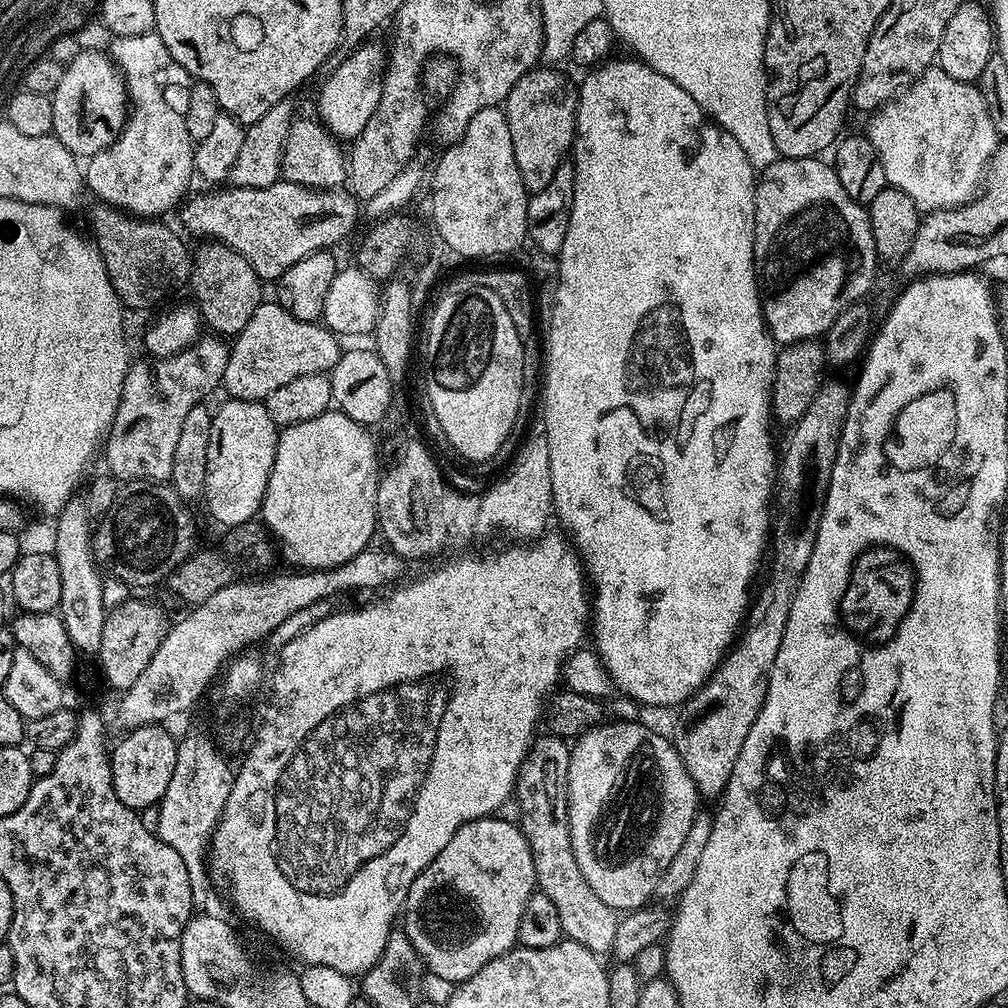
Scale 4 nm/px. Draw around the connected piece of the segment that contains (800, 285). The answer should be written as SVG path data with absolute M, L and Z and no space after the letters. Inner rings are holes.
M824 158L776 159L759 173L756 181L754 262L764 305L764 321L777 345L823 337L844 308L863 301L876 280L876 247L865 205L859 204L838 182L838 174Z

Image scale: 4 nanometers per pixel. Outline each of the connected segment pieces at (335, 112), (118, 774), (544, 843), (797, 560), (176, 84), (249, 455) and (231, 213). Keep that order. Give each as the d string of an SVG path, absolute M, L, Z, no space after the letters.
M368 42L350 54L338 70L327 73L328 81L320 88L318 116L333 136L344 142L352 142L362 134L366 122L370 122L380 101L380 87L384 85L385 67L385 53L380 53L372 42Z
M157 723L130 729L117 739L120 741L111 749L114 794L118 794L128 808L155 809L166 792L173 777L177 748L177 737L171 736L166 728Z
M547 734L548 736L541 735L539 739L533 743L532 747L528 750L528 757L522 762L520 771L516 774L516 787L514 789L514 799L518 806L521 808L521 816L518 821L518 827L520 833L526 838L526 842L530 846L530 854L534 858L534 874L536 875L536 882L539 891L546 894L546 898L550 898L550 902L554 902L554 910L558 910L558 922L560 923L561 933L567 939L578 942L582 946L586 946L586 950L595 952L597 954L611 953L614 946L615 928L618 921L617 913L610 906L606 906L602 902L602 898L598 898L598 894L594 894L594 890L590 890L590 886L584 878L582 878L582 872L578 870L578 864L574 858L574 850L572 849L572 843L570 842L570 836L568 834L568 754L570 751L569 745L565 743L561 737L555 734Z
M829 382L821 383L820 388L816 392L814 402L810 402L810 406L802 414L802 418L796 421L792 432L788 436L788 445L784 448L784 457L780 460L780 468L778 464L778 488L780 484L780 513L775 513L774 523L770 528L770 559L767 561L766 568L769 568L768 577L764 580L764 585L759 588L754 596L754 603L748 609L746 623L743 625L742 631L737 635L733 645L724 654L723 661L719 668L713 672L710 679L704 683L696 693L688 700L684 701L682 707L679 709L680 717L676 720L676 733L671 733L670 739L676 746L676 752L682 758L682 762L690 778L696 784L697 793L704 794L704 792L716 792L716 794L723 793L725 786L728 784L728 779L732 773L734 762L738 758L738 754L742 750L742 742L746 742L746 734L750 734L750 726L754 726L754 718L758 718L762 702L766 698L766 690L768 689L768 679L770 678L770 670L774 666L774 658L778 658L778 650L782 646L782 634L786 626L786 618L790 614L790 606L792 605L792 595L795 594L797 586L800 584L802 574L806 570L806 566L810 562L810 554L812 553L812 543L816 540L816 532L820 528L820 510L824 507L824 493L828 490L828 483L830 482L830 474L832 467L836 461L836 451L840 445L840 431L844 425L844 415L848 412L848 402L850 399L850 388L846 383L844 384L828 384Z
M154 30L137 36L118 36L111 42L110 55L116 67L126 77L131 108L120 137L106 146L106 150L98 150L98 154L87 157L86 167L83 169L84 183L87 191L93 192L98 198L96 200L105 205L112 205L135 217L160 218L164 216L163 212L170 211L172 207L175 209L189 195L188 187L194 181L194 142L190 138L190 130L186 130L183 111L179 107L176 109L168 101L174 99L180 91L181 95L189 87L190 77L185 68L174 62L170 50L166 50L166 42L162 42L162 38Z
M228 398L225 401L212 417L202 500L208 503L209 514L218 523L225 524L225 529L236 530L260 515L262 498L274 466L278 426L259 400Z
M283 178L265 188L233 186L226 188L225 192L208 190L212 192L200 192L197 196L195 194L189 195L179 209L179 212L181 211L180 220L190 235L204 236L200 238L208 242L225 244L238 254L242 254L242 258L246 258L246 262L250 262L256 275L264 282L279 281L280 275L286 270L290 270L290 266L294 266L294 262L306 258L306 254L335 249L335 244L339 240L346 239L356 224L358 201L355 196L344 190L303 188L302 185Z

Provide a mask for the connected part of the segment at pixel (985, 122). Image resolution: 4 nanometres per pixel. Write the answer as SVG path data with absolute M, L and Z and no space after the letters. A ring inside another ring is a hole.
M938 66L928 68L918 80L908 85L895 100L871 113L866 135L884 167L891 187L910 194L921 213L939 212L941 208L961 208L975 200L982 188L984 173L996 153L998 135L989 101L975 83L950 78Z

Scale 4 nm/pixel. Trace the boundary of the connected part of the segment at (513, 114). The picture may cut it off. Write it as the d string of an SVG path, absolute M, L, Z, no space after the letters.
M537 66L527 72L510 90L505 98L502 111L510 126L510 142L514 142L514 162L518 162L518 174L524 183L524 189L529 192L541 192L550 186L550 178L565 163L572 142L576 138L576 97L577 93L568 85L568 80L562 73L556 72L552 66Z

